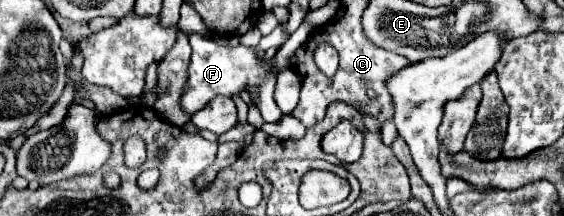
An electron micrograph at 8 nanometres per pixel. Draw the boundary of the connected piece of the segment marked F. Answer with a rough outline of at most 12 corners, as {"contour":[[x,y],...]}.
{"contour":[[188,34],[192,62],[180,106],[188,116],[216,96],[250,98],[280,122],[276,74],[254,48]]}

